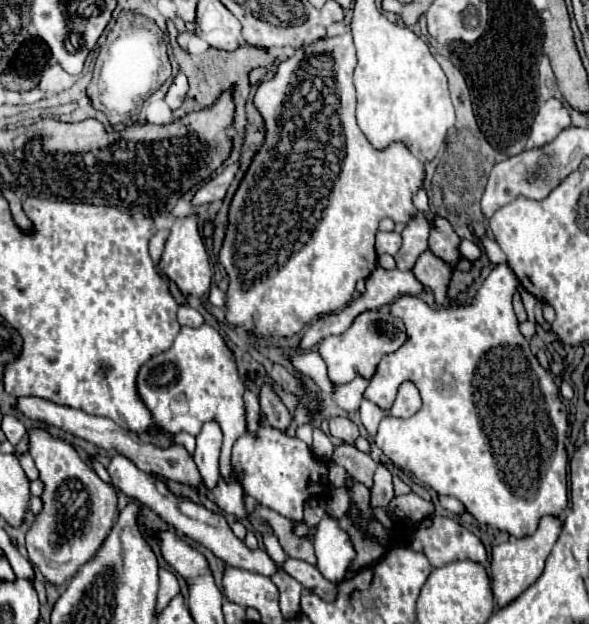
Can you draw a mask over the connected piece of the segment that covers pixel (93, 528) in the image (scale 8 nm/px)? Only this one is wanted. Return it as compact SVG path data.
M29 428L29 454L33 456L39 478L45 484L43 512L35 518L27 532L29 560L51 584L63 584L75 576L75 572L93 558L103 540L107 538L117 518L117 494L115 488L105 484L75 452L75 448L63 440L53 438L43 428Z

